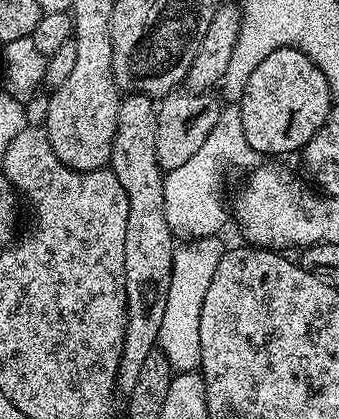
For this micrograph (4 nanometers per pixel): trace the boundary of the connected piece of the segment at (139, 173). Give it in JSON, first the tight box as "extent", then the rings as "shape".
{"extent":[109,93,175,391],"shape":[[[130,93],[121,97],[109,165],[119,183],[123,183],[123,191],[127,191],[129,196],[127,235],[123,239],[127,319],[116,383],[118,390],[125,391],[133,390],[135,382],[139,380],[139,371],[143,371],[147,355],[157,349],[159,327],[163,327],[163,315],[167,312],[167,291],[171,291],[175,235],[167,223],[163,203],[165,173],[155,155],[156,126],[157,109],[154,98],[145,97],[142,93]]]}

